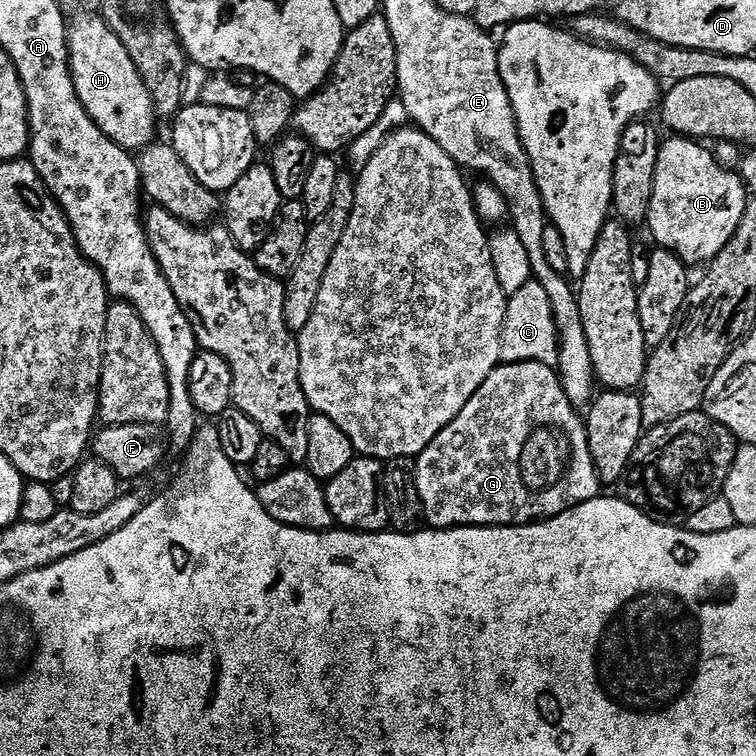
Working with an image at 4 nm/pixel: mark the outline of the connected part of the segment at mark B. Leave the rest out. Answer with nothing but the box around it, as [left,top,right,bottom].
[646,138,750,265]

